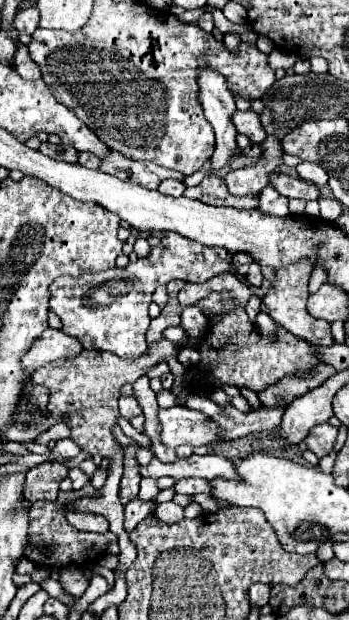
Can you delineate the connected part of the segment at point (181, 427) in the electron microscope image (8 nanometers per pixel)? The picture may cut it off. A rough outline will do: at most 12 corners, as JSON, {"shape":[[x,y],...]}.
{"shape":[[175,405],[159,409],[165,447],[219,441],[203,413]]}

